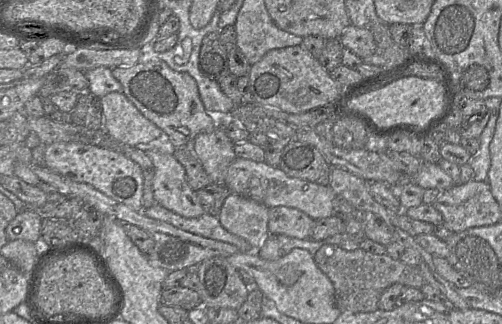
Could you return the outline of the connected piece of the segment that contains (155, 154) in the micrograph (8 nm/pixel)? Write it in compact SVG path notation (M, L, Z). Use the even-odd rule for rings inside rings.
M164 136L135 148L144 150L152 161L152 182L155 202L185 218L197 218L205 213L196 193L186 180L184 167L174 158L174 147Z

